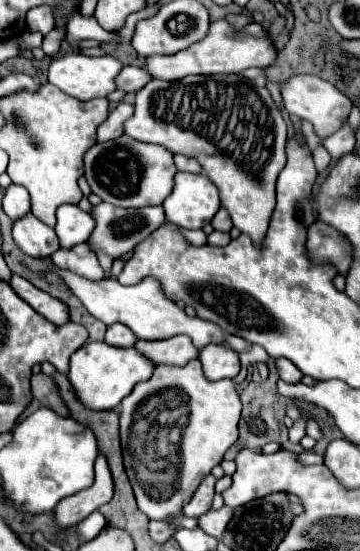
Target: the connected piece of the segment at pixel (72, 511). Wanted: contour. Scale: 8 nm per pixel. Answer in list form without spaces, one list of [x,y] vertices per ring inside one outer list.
[[[97,455],[95,459],[95,483],[89,489],[83,489],[71,497],[65,497],[55,507],[55,517],[61,527],[71,527],[81,523],[101,505],[109,503],[113,497],[113,479],[107,465],[105,455]]]

